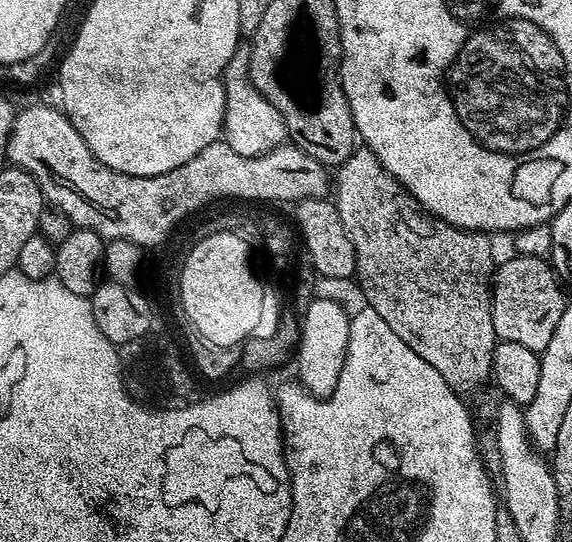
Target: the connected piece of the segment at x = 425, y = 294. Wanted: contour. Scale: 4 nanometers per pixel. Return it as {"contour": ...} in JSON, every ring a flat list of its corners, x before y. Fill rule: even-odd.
{"contour":[[362,145,359,146,349,157,340,164,340,166,333,172,332,175,332,202,334,207,340,213,340,221,344,221,344,229,348,232,348,241,352,241,352,249,356,253,356,273,364,273,364,275,384,275,390,271,392,277,400,277,402,281,402,289,404,297,408,295,410,299,414,297,414,301,426,301,436,307,432,313,424,313,424,315,434,315,436,319,430,321,430,329,420,329,420,333,424,333,424,337,430,337,434,341,438,341,444,357,440,357,440,361,436,365,456,365,456,367,440,367,436,369,436,373,440,373,440,377,444,377,444,381,448,381,448,385,453,391,459,393,467,393,466,391,478,391,486,382,490,383,492,379,494,346,496,344,496,336,494,334,494,326,492,325,492,280,496,270,496,258,494,259,494,247,490,244,491,236,479,230,466,231,462,227,453,227,452,224,446,223,443,219,438,219,436,216,423,211,422,206,416,202,406,188,401,183,397,183,390,174,388,169,384,169,384,165,380,165,380,161,375,155,370,152,370,148]]}

